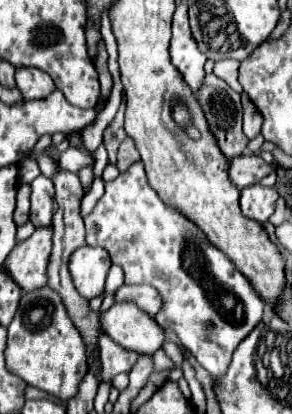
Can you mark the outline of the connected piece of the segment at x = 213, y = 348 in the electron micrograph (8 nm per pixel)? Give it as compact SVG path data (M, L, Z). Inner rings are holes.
M135 162L127 172L119 174L113 182L105 184L105 194L97 206L85 216L87 244L101 246L109 252L111 262L119 264L125 272L125 284L149 284L163 296L163 308L157 312L155 320L163 328L171 328L179 342L195 356L195 360L213 376L219 378L227 372L231 356L239 342L261 322L265 302L257 296L251 282L235 270L235 266L217 250L203 230L185 220L181 212L167 206L157 192L149 186L143 170L143 162Z

